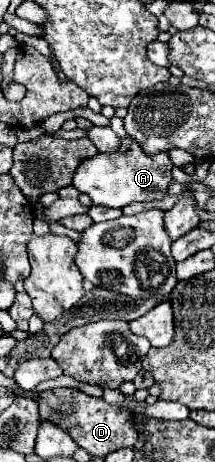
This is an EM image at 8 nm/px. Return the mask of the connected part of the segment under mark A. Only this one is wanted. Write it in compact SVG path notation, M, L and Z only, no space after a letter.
M121 139L121 147L115 155L97 153L95 157L85 159L73 175L73 187L89 195L93 205L123 209L135 201L163 199L169 193L171 169L173 169L173 163L167 153L145 155L133 139Z

